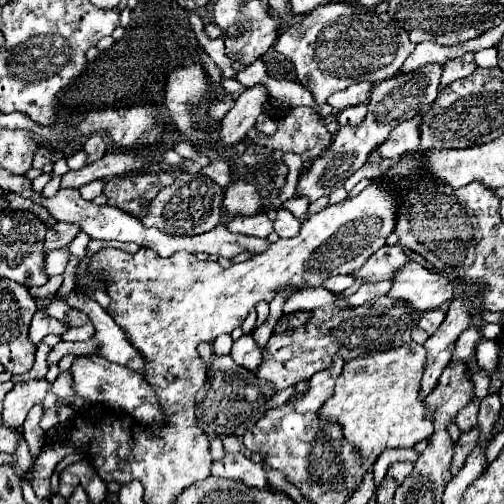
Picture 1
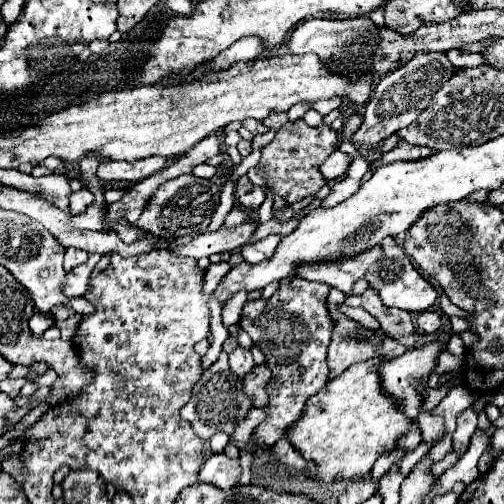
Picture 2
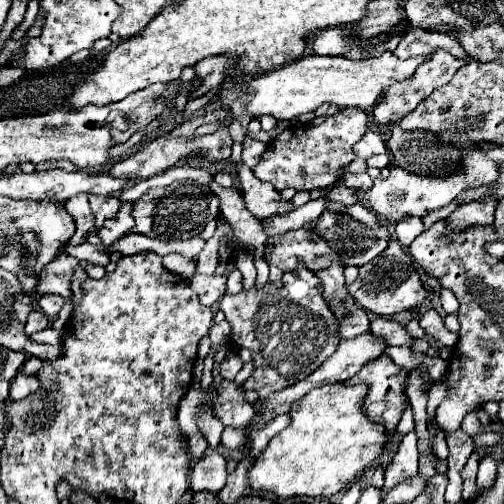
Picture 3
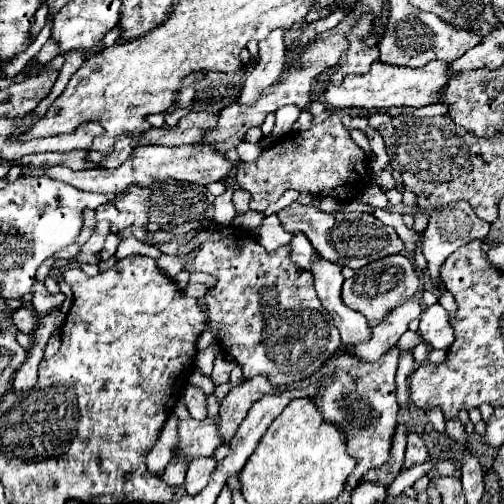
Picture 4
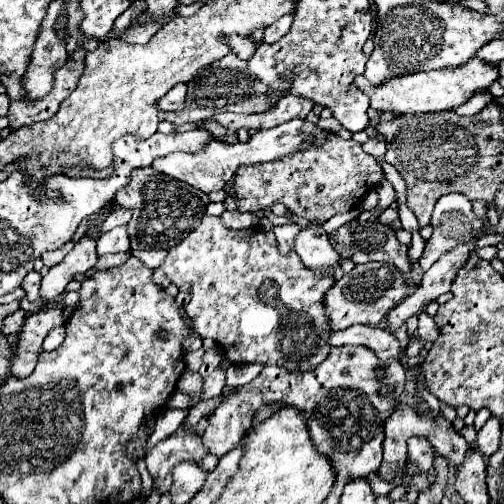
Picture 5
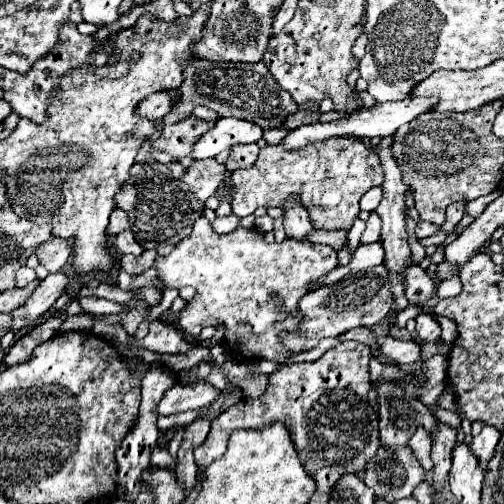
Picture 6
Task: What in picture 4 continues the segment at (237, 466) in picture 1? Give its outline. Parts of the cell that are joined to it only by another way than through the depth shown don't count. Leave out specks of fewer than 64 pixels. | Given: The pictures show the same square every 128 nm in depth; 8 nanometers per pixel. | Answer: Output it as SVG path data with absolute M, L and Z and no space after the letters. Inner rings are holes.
M196 458L188 464L186 470L186 480L184 480L184 492L194 496L196 492L204 490L212 472L216 468L216 460L214 458Z

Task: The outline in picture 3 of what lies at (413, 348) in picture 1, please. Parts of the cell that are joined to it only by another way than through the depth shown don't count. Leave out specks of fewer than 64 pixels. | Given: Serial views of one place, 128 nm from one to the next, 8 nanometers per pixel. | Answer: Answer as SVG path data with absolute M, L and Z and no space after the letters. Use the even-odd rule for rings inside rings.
M340 382L324 388L314 388L304 398L296 400L296 404L292 404L290 408L292 422L270 440L270 444L264 448L260 456L254 458L248 472L248 486L256 492L268 492L278 498L330 498L342 492L366 468L370 468L384 450L384 426L372 424L372 420L362 412L364 396L366 388L362 384L346 386L344 382Z

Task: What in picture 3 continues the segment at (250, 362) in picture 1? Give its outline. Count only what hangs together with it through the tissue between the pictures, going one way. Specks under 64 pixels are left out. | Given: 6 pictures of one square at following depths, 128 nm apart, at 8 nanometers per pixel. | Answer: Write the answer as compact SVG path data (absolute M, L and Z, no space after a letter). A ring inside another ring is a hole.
M234 354L234 356L228 356L224 362L222 362L222 370L220 370L220 376L226 378L226 380L234 380L234 376L238 374L238 370L242 368L242 360Z

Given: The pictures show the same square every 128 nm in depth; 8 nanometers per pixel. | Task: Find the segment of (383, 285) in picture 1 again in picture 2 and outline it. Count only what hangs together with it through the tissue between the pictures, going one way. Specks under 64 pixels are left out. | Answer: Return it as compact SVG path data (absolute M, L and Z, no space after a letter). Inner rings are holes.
M368 288L362 296L348 296L348 306L358 306L358 308L368 310L380 322L386 336L396 338L396 342L400 342L406 350L416 348L416 344L420 342L420 334L414 332L410 314L402 316L400 310L386 308L382 304L382 300L378 300L378 298L380 296L376 296L376 292Z

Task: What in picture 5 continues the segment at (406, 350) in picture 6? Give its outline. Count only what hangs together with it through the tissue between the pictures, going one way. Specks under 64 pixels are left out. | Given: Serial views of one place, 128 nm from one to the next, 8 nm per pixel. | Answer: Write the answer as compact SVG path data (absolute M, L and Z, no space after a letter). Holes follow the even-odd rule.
M354 324L346 330L330 334L328 344L330 346L348 346L348 344L366 346L372 352L376 352L380 360L390 360L390 358L400 360L404 354L404 348L400 346L398 338L392 332L380 326L366 326L366 324Z

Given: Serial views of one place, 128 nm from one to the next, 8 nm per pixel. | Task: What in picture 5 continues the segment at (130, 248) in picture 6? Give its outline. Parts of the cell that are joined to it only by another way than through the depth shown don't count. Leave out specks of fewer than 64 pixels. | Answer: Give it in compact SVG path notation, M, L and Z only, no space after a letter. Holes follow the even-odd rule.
M118 226L118 228L102 234L97 240L96 250L99 256L114 254L114 252L128 252L130 240L128 240L126 226Z

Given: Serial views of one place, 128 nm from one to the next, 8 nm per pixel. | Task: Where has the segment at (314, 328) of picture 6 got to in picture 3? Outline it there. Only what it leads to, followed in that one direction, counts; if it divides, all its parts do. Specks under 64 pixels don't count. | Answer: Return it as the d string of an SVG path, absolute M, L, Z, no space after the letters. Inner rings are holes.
M392 240L390 246L380 256L376 256L374 260L360 268L358 278L348 286L348 296L366 312L372 312L376 316L392 316L414 306L420 306L428 298L428 292L424 290L420 276L412 266L406 250L396 240Z

